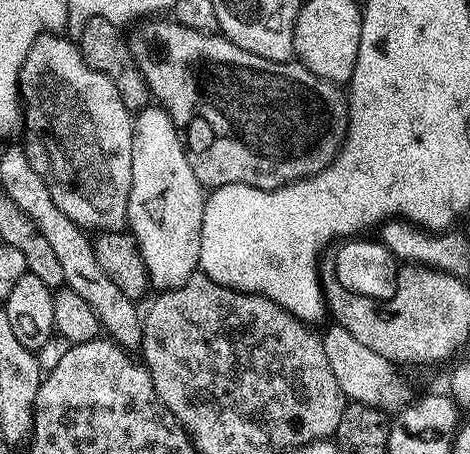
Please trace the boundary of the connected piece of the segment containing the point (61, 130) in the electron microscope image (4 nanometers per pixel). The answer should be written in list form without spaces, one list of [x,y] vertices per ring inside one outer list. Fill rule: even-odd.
[[[62,34],[38,36],[32,44],[32,50],[24,58],[24,66],[18,79],[20,99],[24,105],[24,118],[27,123],[41,124],[40,132],[52,146],[60,146],[57,155],[66,159],[70,176],[80,174],[82,188],[86,188],[86,196],[102,208],[102,216],[114,224],[114,220],[127,223],[128,194],[132,184],[132,138],[134,137],[134,116],[124,106],[120,98],[120,90],[112,86],[110,79],[92,70],[88,62],[84,62],[82,51],[73,39]],[[54,118],[54,134],[49,132],[50,120]]]

